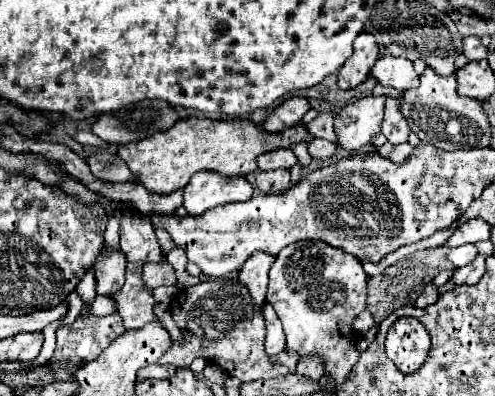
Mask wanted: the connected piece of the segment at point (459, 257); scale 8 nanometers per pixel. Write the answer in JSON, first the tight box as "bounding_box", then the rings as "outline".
{"bounding_box":[448,243,478,267],"outline":[[[468,243],[468,245],[462,245],[462,247],[452,249],[452,251],[448,253],[448,261],[450,261],[450,263],[454,263],[454,267],[464,267],[464,265],[472,263],[476,255],[478,255],[476,245]]]}

